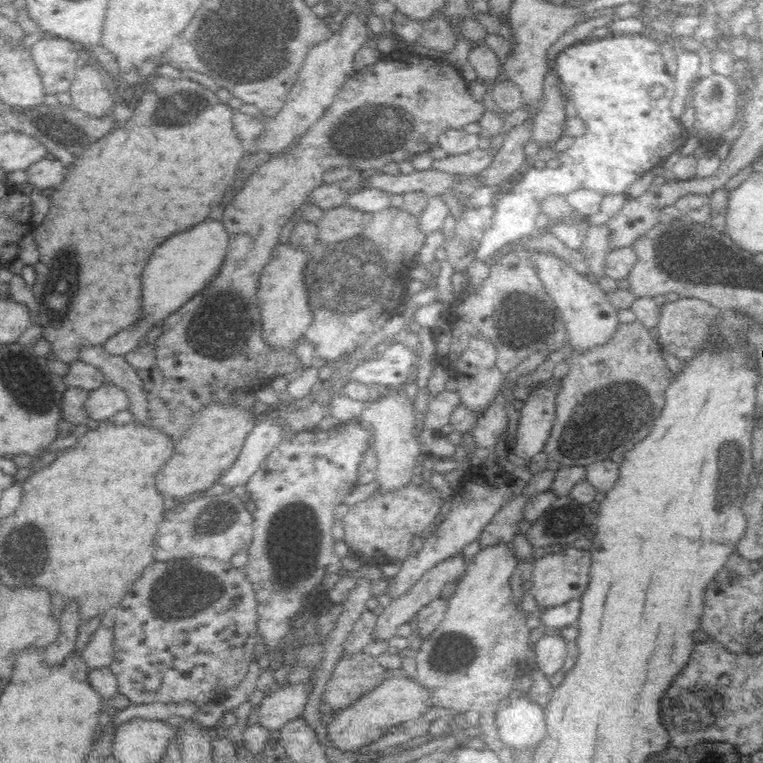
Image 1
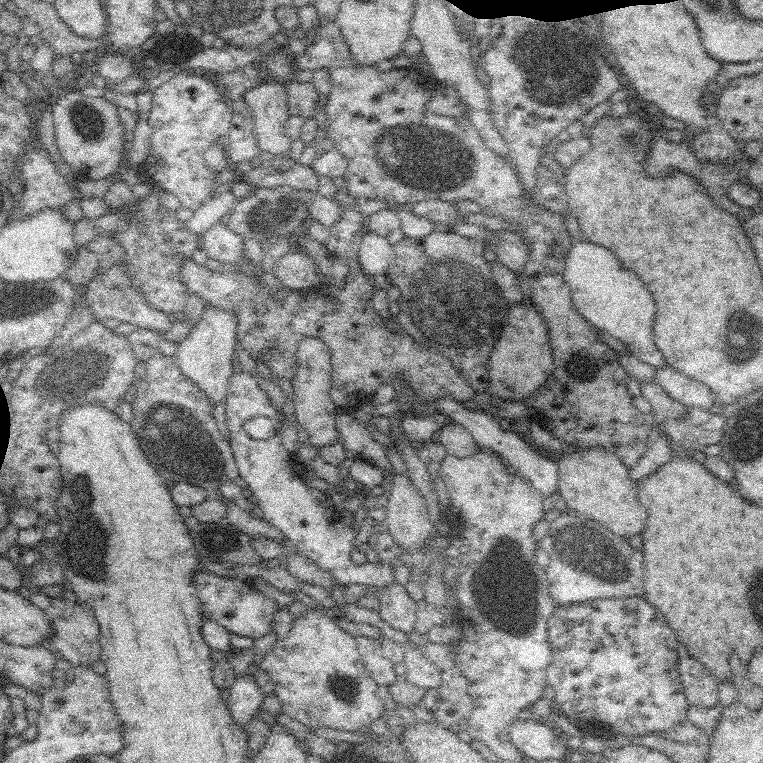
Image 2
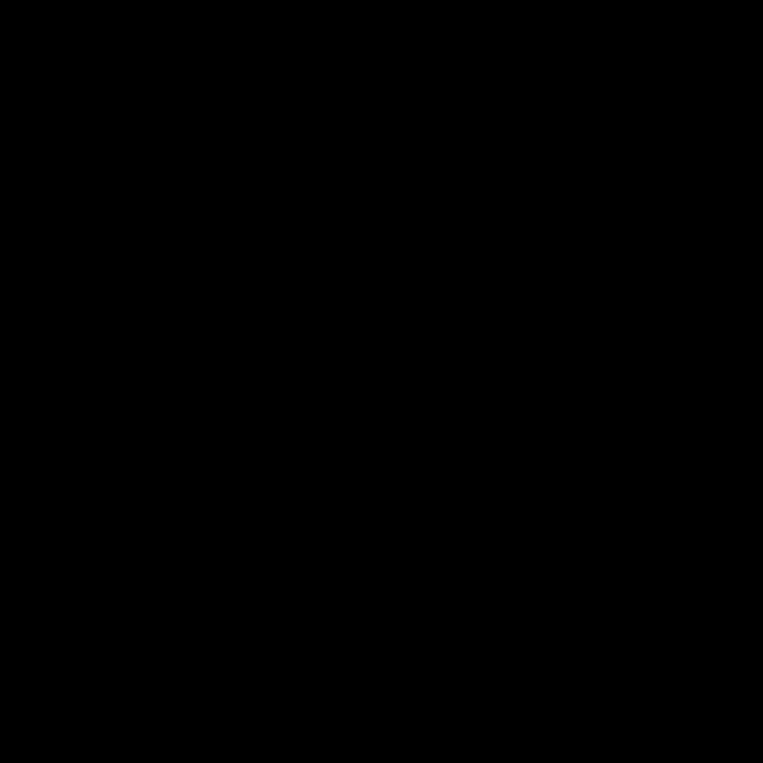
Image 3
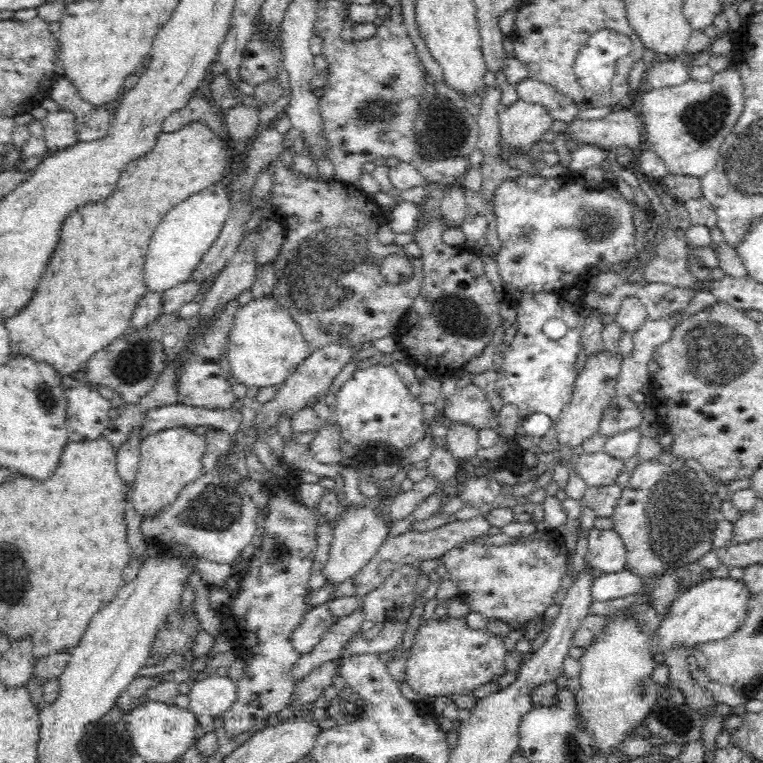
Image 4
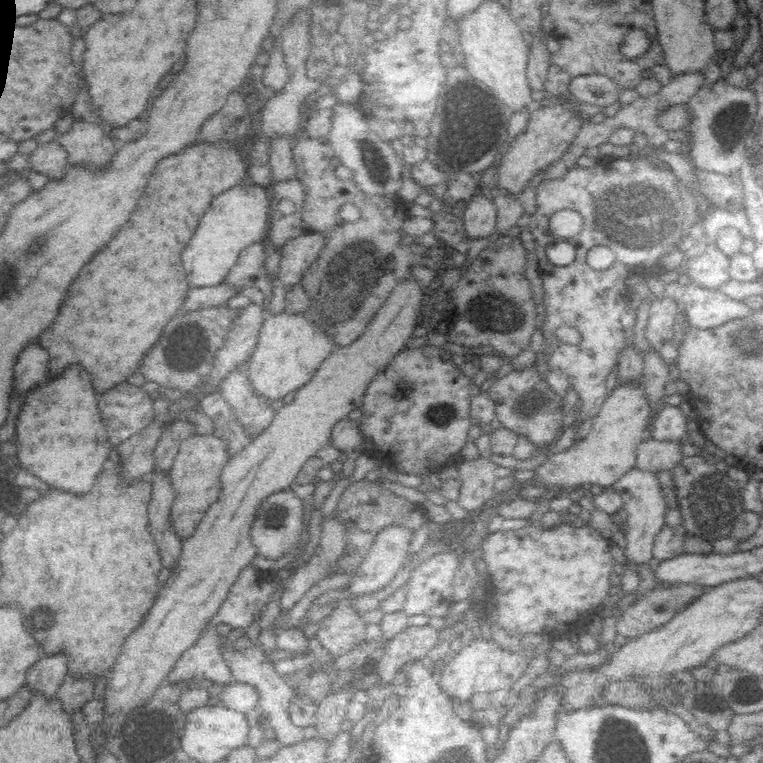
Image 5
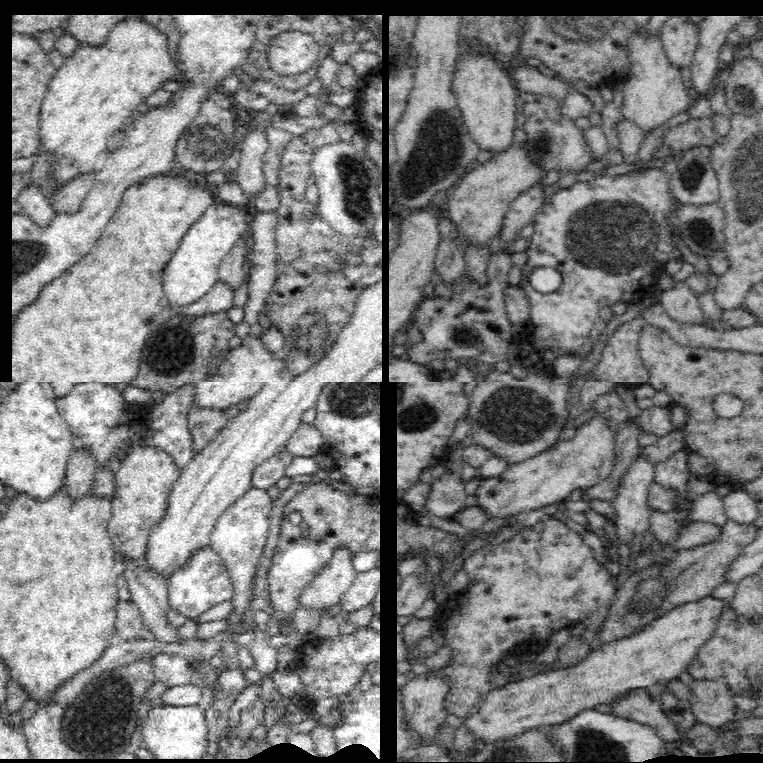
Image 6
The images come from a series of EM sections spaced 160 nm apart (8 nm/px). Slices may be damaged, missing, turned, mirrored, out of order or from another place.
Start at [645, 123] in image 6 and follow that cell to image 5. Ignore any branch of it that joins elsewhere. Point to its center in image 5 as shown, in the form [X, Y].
[688, 45]

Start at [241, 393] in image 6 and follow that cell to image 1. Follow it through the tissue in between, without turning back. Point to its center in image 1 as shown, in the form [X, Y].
[285, 308]

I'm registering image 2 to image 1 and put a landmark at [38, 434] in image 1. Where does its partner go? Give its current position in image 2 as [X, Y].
[760, 461]

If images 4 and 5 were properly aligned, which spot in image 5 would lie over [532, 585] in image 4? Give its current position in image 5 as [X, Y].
[573, 578]

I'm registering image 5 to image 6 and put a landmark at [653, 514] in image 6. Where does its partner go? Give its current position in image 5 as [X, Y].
[678, 507]

